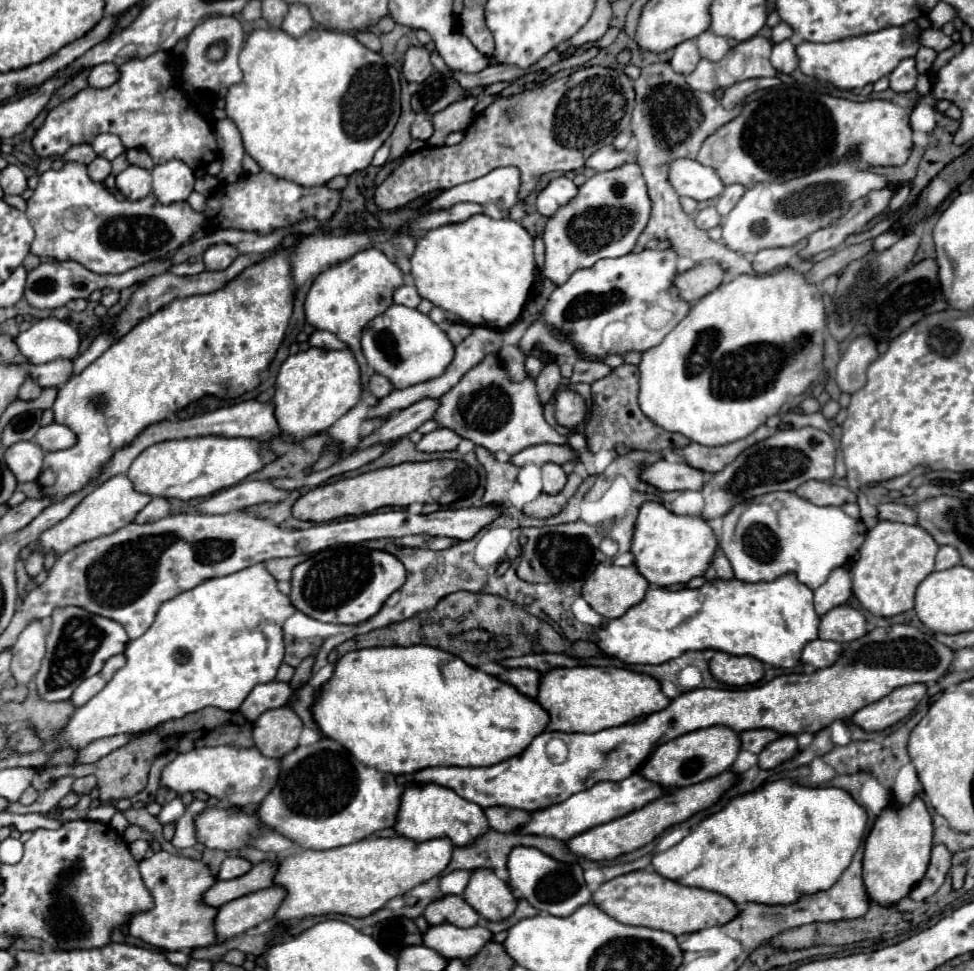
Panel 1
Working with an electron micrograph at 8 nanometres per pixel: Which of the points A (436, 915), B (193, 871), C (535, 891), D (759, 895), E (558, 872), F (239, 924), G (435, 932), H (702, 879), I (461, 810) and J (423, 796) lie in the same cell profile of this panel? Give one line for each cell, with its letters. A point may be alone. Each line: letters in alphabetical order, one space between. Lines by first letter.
A
B
C E
D H
F
G
I J

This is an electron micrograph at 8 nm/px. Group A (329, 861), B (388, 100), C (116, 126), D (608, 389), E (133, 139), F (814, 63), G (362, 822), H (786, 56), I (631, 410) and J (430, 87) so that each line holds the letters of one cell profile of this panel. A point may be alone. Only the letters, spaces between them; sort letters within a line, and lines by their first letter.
A
B
C E
D I
F
G
H
J

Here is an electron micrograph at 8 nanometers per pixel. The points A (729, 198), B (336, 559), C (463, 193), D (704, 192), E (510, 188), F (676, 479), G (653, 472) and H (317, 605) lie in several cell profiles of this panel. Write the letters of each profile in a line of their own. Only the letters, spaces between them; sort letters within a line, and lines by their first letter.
A
B H
C E
D
F G

